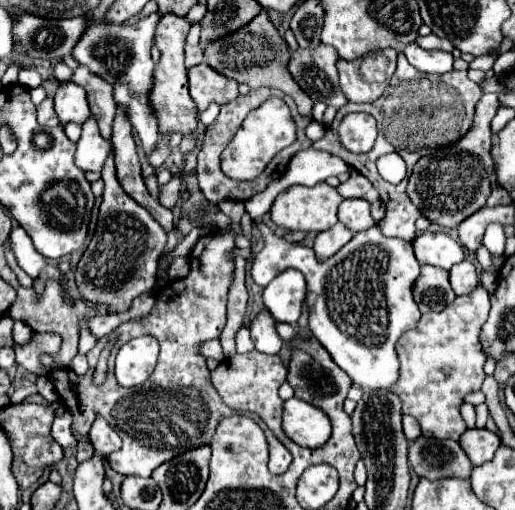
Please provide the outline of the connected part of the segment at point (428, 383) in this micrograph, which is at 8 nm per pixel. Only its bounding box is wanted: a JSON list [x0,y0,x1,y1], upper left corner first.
[393,286,489,440]

